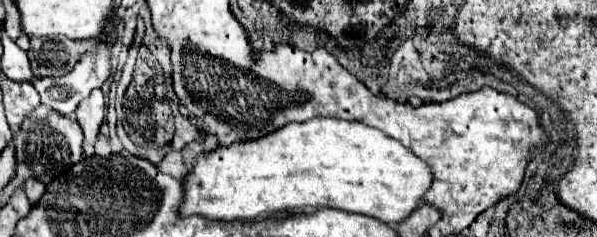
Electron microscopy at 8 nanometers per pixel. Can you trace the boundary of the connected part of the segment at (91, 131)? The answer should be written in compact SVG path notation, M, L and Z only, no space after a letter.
M93 90L89 98L85 98L79 106L77 106L77 122L83 130L83 154L91 156L93 154L93 146L99 134L99 126L103 122L105 116L105 96L101 90Z

